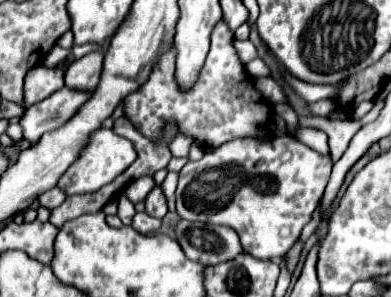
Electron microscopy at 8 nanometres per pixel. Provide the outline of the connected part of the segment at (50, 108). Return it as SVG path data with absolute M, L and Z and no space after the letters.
M64 86L60 92L48 96L48 100L42 100L26 108L20 116L24 140L34 144L40 140L44 132L50 132L66 124L76 114L76 110L88 100L88 96L88 92L76 92Z

